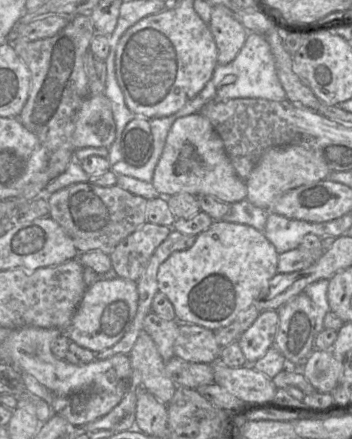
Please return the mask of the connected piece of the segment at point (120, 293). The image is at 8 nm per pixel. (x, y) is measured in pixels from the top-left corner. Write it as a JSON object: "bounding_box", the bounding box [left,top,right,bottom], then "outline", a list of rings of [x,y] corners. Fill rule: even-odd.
{"bounding_box":[65,277,138,353],"outline":[[[117,277],[98,280],[87,288],[65,334],[70,341],[90,349],[94,353],[106,350],[118,343],[130,329],[138,310],[137,283]]]}

